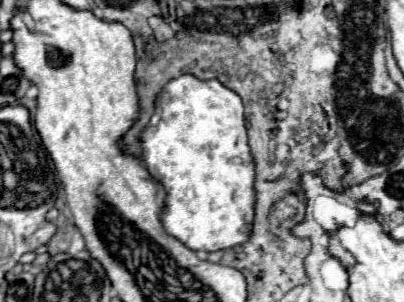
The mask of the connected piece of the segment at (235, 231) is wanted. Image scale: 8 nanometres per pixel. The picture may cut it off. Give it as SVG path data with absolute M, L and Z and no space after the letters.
M179 76L171 80L157 96L155 114L141 134L143 162L149 174L159 180L167 192L167 202L161 214L167 234L181 240L191 250L217 252L245 244L253 232L255 220L255 158L247 140L245 116L241 98L225 88L219 80L201 82L195 76Z

